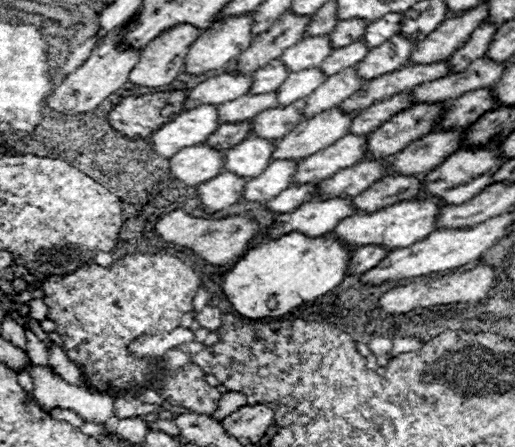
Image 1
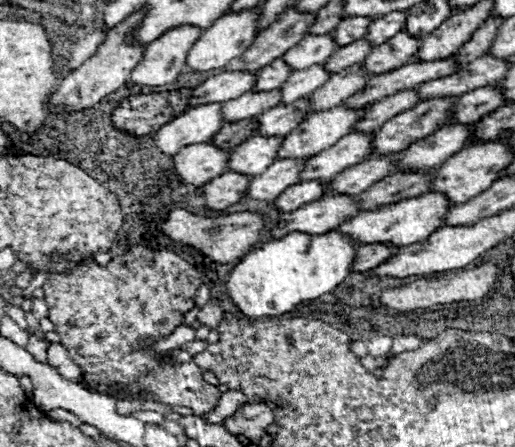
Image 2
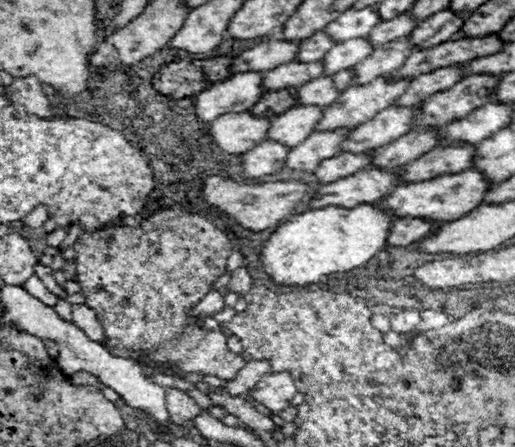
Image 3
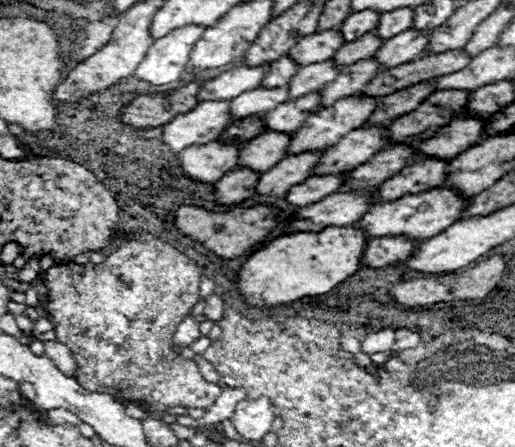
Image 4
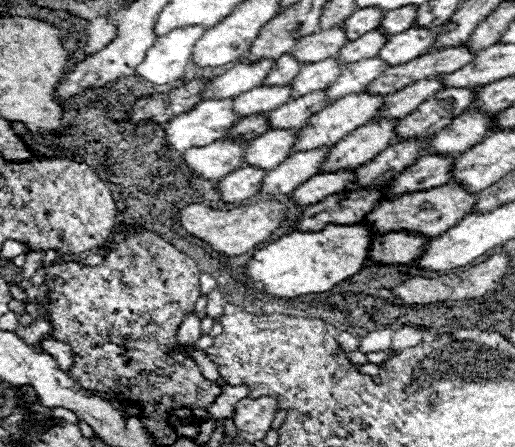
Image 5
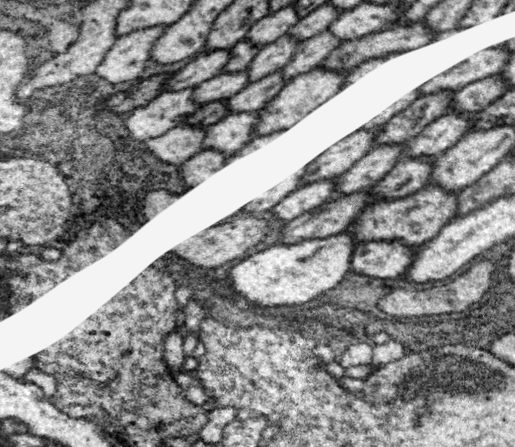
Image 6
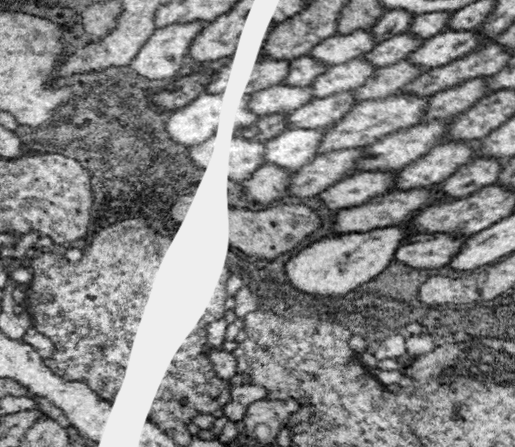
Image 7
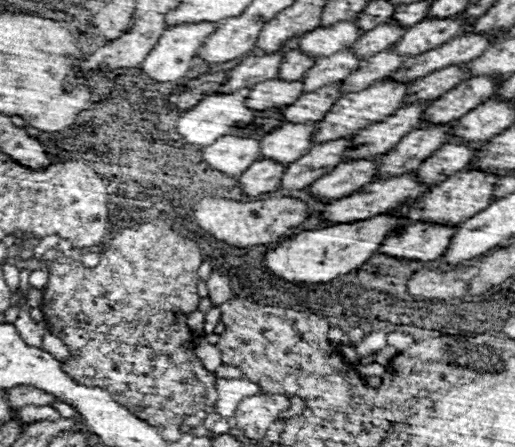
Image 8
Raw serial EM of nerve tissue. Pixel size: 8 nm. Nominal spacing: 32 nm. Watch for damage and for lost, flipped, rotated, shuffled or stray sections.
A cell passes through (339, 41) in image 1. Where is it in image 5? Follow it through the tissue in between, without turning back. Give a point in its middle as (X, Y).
(362, 21)

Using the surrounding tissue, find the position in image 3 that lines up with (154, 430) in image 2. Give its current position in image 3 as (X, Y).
(177, 397)

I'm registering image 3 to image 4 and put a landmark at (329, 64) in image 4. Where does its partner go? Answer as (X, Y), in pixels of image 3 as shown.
(368, 39)

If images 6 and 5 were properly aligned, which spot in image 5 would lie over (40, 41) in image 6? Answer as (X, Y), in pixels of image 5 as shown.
(82, 34)

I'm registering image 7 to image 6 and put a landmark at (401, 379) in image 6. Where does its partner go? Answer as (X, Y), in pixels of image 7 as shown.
(437, 372)

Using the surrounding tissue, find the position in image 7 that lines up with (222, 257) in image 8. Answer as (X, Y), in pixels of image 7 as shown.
(250, 267)

